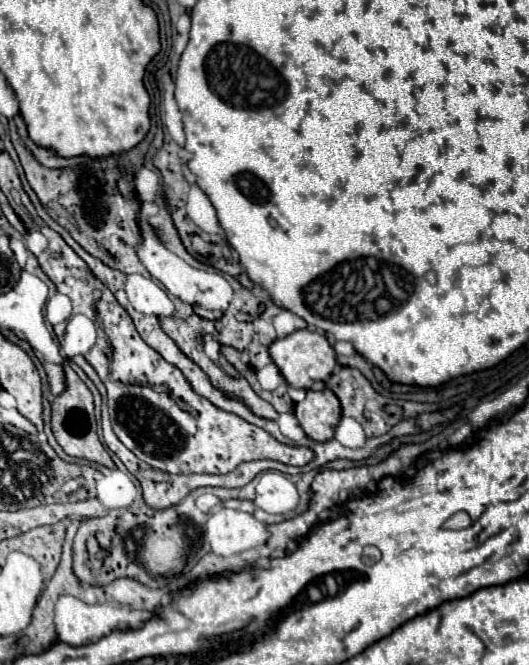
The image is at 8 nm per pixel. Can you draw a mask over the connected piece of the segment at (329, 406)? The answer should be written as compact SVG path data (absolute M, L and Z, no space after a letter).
M307 391L305 401L297 403L295 417L299 425L307 433L307 437L315 441L333 439L335 427L341 419L341 405L333 391Z

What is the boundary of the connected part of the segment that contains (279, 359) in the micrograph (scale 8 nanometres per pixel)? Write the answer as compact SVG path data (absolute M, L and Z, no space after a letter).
M301 329L283 339L277 339L273 343L273 347L269 347L269 353L271 353L271 359L275 361L275 365L279 367L279 371L283 373L285 381L297 389L311 389L311 385L315 381L327 381L337 363L335 351L333 351L331 343L327 341L327 337L317 331L311 331L311 329Z

